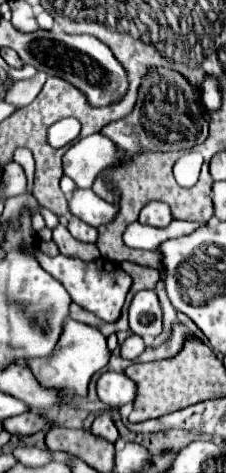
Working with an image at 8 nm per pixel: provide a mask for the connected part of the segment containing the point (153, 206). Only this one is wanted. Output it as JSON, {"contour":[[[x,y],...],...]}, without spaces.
{"contour":[[[153,200],[143,206],[143,210],[139,214],[139,222],[155,226],[155,228],[167,228],[173,222],[173,216],[171,216],[171,210],[165,202]]]}

